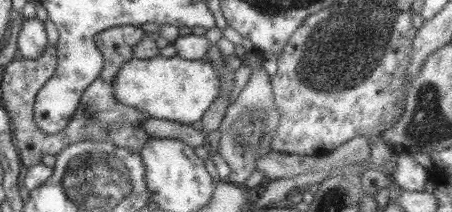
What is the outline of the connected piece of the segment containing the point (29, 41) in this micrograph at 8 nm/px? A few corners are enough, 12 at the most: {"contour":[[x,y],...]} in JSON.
{"contour":[[24,18],[16,56],[37,59],[48,45],[43,22]]}

